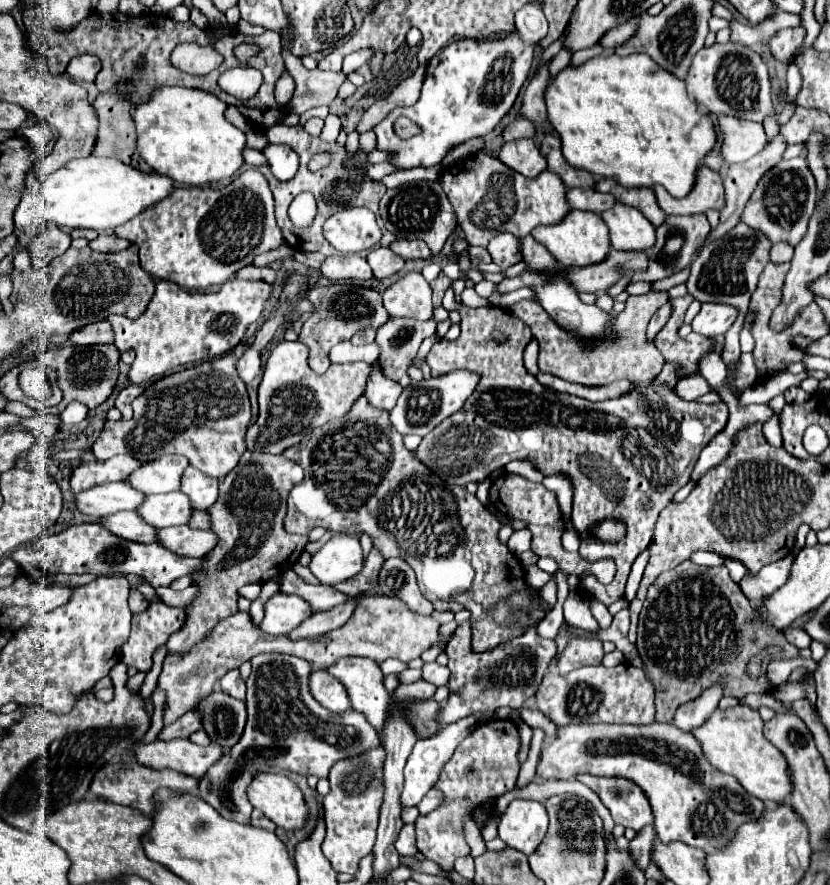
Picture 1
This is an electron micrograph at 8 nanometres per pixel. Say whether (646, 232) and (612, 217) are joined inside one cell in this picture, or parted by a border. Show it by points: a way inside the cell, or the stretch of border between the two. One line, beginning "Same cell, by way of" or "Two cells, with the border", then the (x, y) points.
Same cell, by way of (645, 236)

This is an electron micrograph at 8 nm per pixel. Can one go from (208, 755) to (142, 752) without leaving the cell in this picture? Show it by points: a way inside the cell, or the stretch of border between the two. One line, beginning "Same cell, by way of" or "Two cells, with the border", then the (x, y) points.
Same cell, by way of (210, 757), (200, 761)

